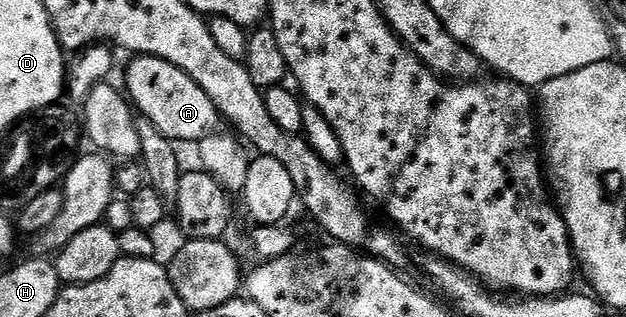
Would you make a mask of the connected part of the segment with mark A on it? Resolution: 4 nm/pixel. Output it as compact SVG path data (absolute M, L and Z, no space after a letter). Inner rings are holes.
M150 54L134 57L132 61L125 70L124 89L136 113L150 121L163 137L177 144L199 144L218 133L217 125L223 122L221 114L215 104L211 104L211 96L207 96L207 92L203 92L203 88L199 88L199 84L195 84L187 72L162 58L152 58Z

